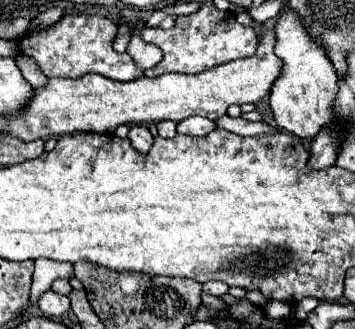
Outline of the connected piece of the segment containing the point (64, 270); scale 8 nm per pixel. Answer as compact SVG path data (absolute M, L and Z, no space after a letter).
M36 259L36 269L34 269L34 281L32 281L32 303L38 301L38 297L52 287L56 279L72 279L74 277L74 267L72 263L62 263L62 261L50 261L50 259Z

